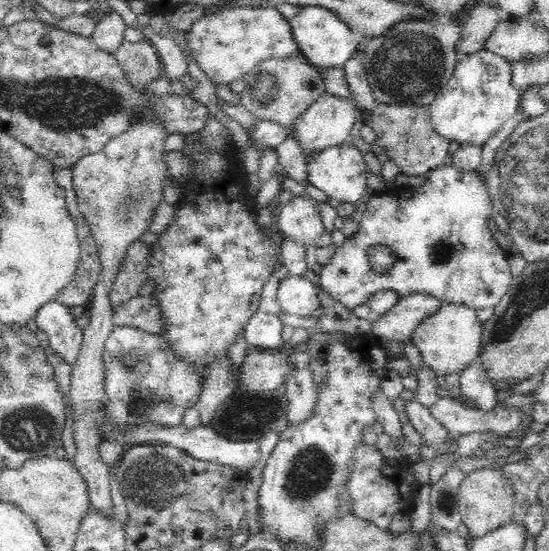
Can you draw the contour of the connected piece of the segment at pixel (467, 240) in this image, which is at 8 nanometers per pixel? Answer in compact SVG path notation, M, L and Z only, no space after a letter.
M450 164L438 166L430 172L429 180L420 187L395 188L387 195L374 194L373 198L368 202L368 207L363 213L360 222L360 228L357 233L346 239L342 246L336 249L332 259L322 266L320 272L320 284L327 291L327 294L334 298L337 302L341 302L348 309L357 308L357 306L367 306L370 298L379 291L391 290L395 292L399 298L410 295L423 293L433 295L447 303L465 305L472 309L494 308L497 303L507 294L511 281L513 280L513 272L509 265L509 258L497 244L497 240L493 237L493 233L489 230L488 220L493 215L491 200L488 198L485 180L479 177L473 171L460 172Z

